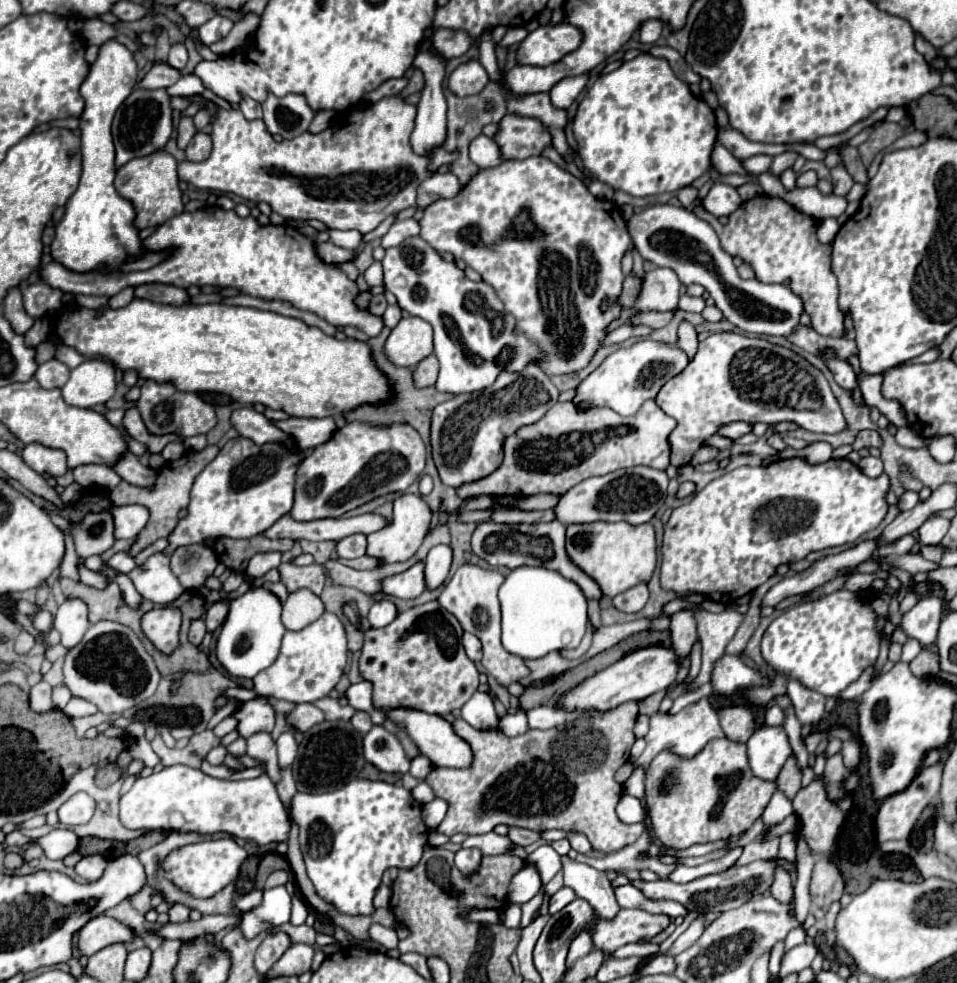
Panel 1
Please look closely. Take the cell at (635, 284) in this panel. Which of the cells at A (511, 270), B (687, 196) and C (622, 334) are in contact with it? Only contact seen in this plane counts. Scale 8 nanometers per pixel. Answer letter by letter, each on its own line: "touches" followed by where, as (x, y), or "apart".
A: touches (620, 294)
B: apart
C: apart

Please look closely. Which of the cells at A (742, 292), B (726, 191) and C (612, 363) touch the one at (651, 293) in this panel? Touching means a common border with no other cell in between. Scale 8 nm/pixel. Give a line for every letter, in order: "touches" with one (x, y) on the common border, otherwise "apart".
A: touches (672, 271)
B: apart
C: apart

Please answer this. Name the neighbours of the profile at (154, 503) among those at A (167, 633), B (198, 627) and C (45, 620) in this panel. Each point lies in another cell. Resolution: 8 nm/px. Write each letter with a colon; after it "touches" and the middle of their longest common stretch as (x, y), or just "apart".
A: apart
B: apart
C: apart

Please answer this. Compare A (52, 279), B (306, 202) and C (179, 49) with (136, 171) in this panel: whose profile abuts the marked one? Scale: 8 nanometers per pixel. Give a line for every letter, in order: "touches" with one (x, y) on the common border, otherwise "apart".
A: touches (171, 217)
B: touches (177, 173)
C: apart

